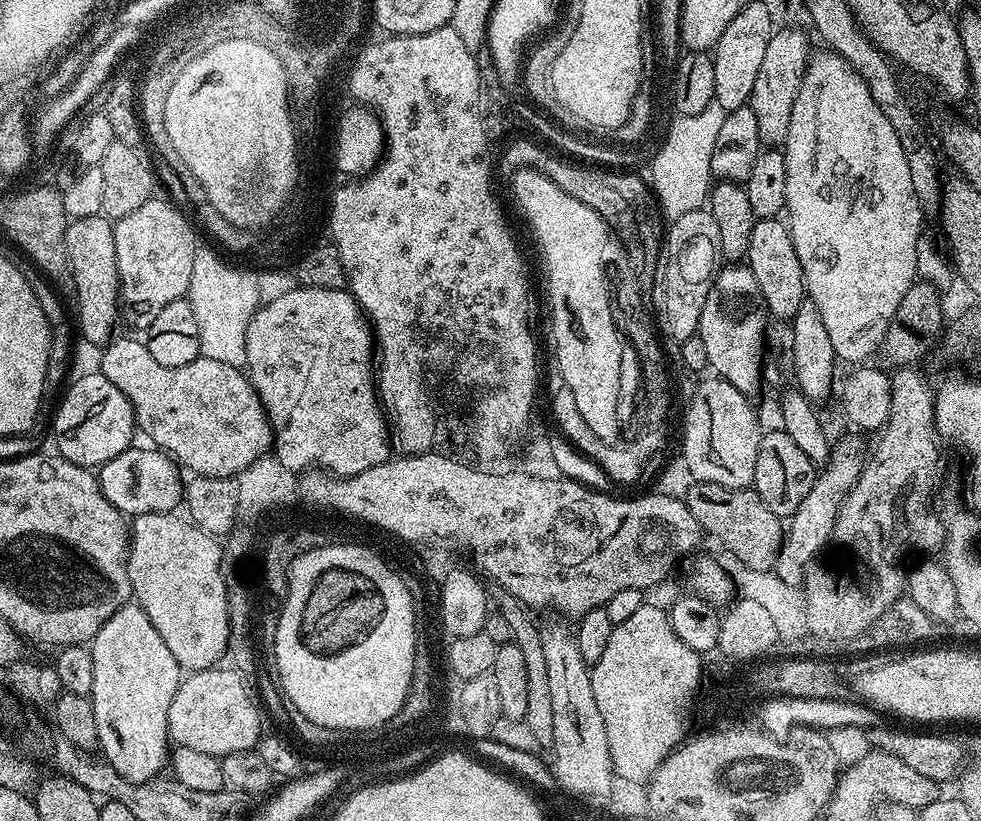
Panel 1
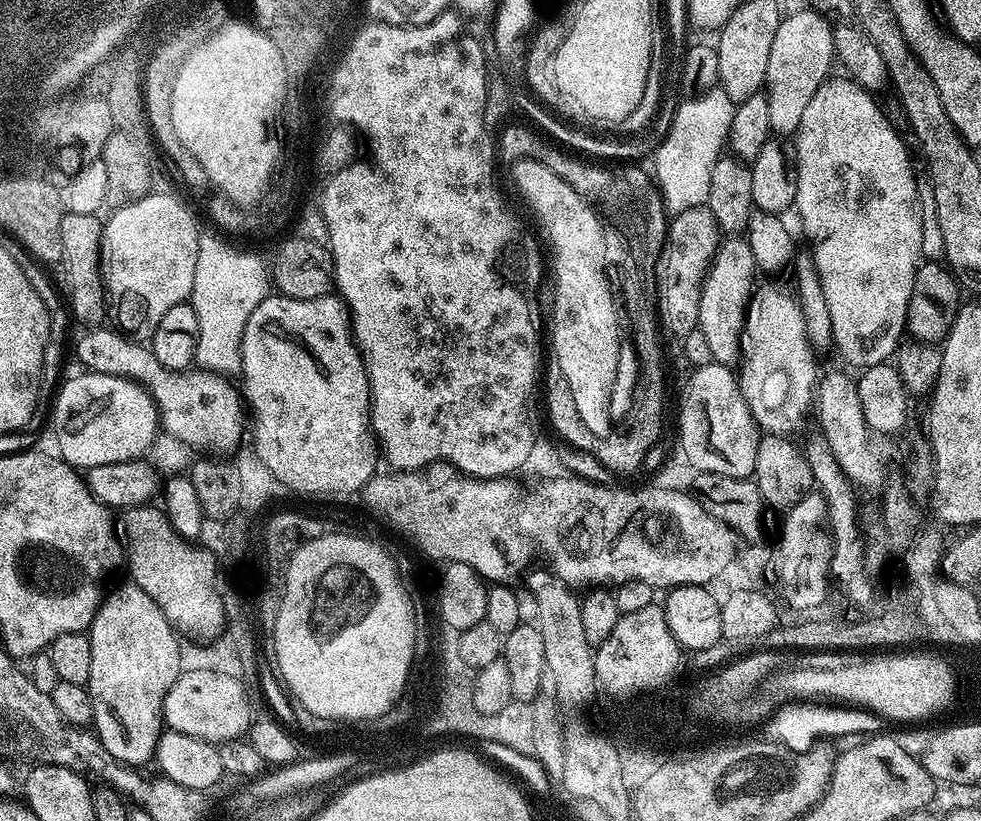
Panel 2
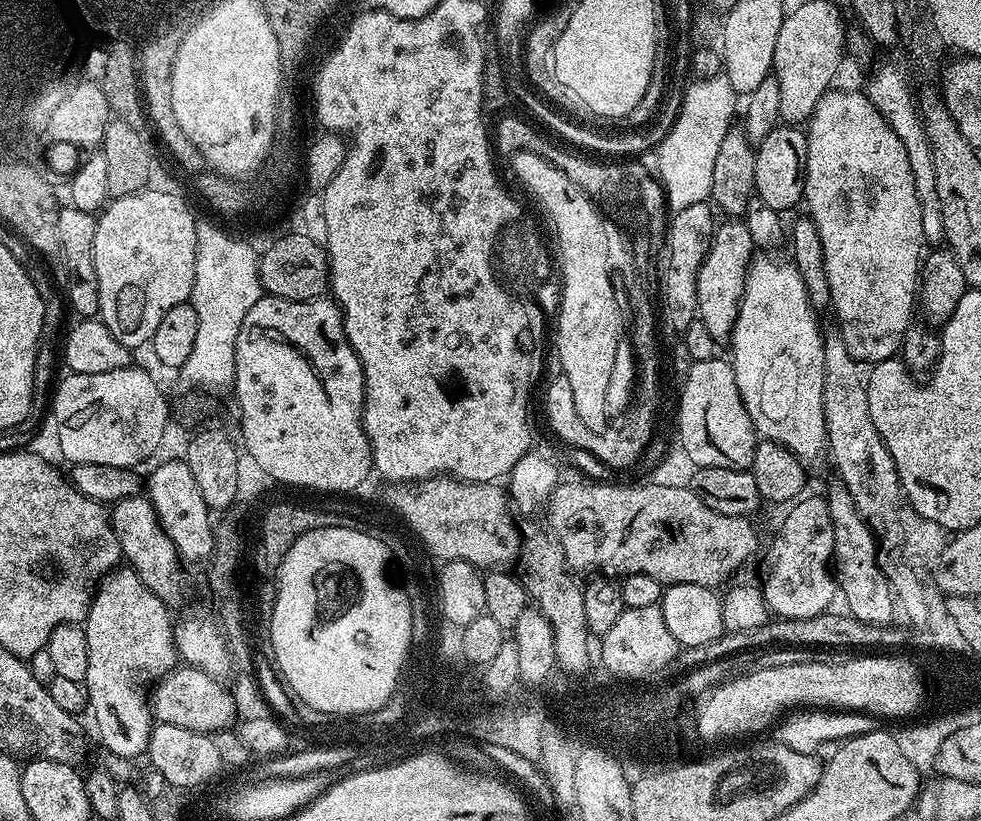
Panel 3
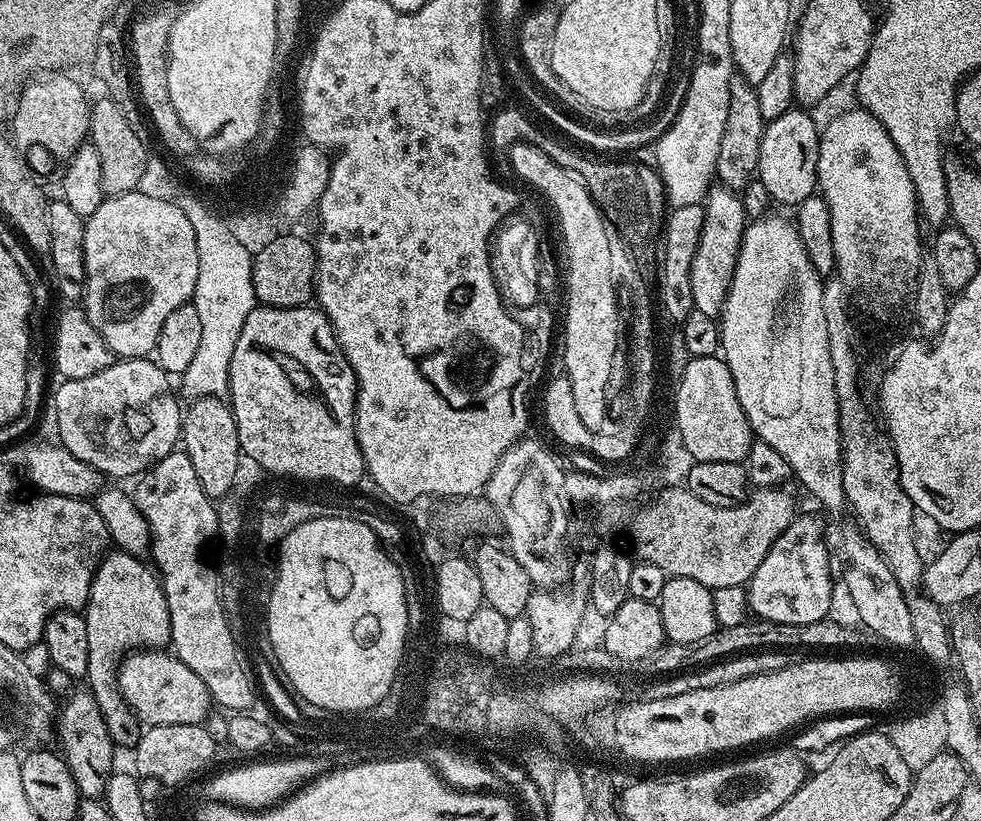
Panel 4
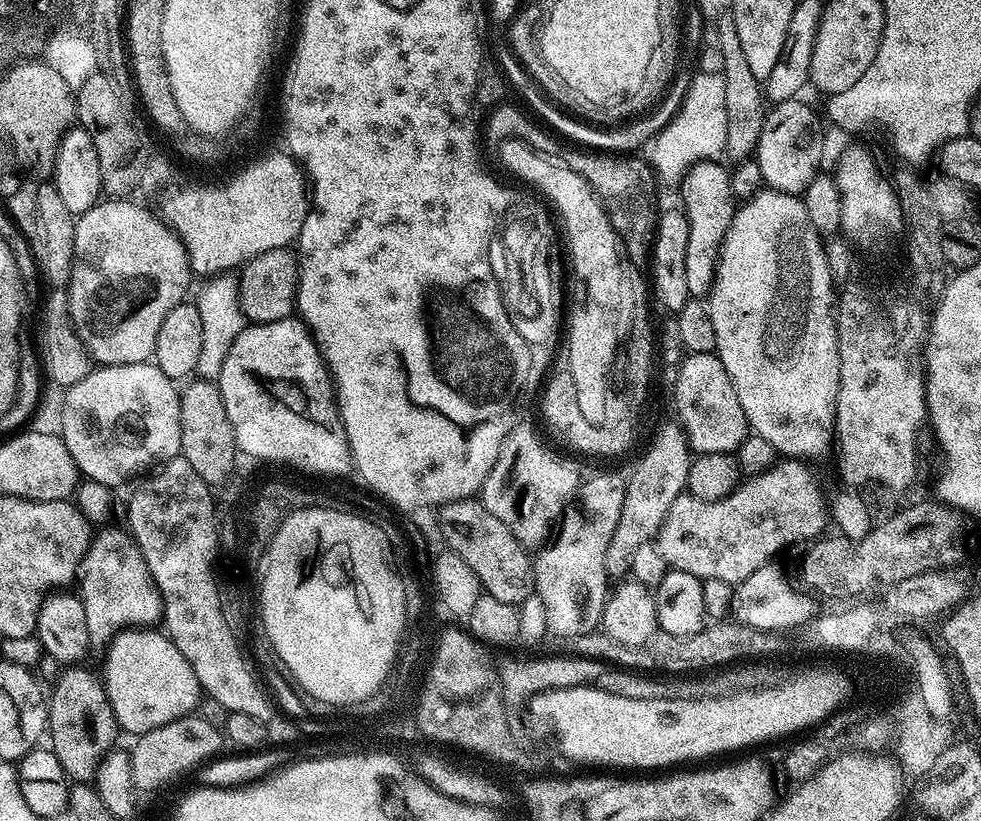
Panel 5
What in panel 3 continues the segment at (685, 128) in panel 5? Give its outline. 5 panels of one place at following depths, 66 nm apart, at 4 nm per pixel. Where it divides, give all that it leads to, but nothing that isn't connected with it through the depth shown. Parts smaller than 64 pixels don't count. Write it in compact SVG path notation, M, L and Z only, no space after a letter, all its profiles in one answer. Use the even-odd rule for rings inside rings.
M722 74L700 78L692 83L685 87L676 120L654 152L655 171L663 187L667 207L672 212L686 210L686 206L702 204L709 199L718 148L729 128L733 127L732 115L738 112L738 93Z

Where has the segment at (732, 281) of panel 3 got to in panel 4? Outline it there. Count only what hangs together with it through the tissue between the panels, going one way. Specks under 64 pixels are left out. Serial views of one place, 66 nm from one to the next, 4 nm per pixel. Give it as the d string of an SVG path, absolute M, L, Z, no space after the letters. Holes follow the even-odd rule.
M712 186L703 201L704 221L698 250L694 250L694 260L690 262L690 294L692 307L702 310L702 314L719 317L724 308L728 287L732 281L732 271L740 253L740 243L750 217L744 211L743 199L731 188Z

